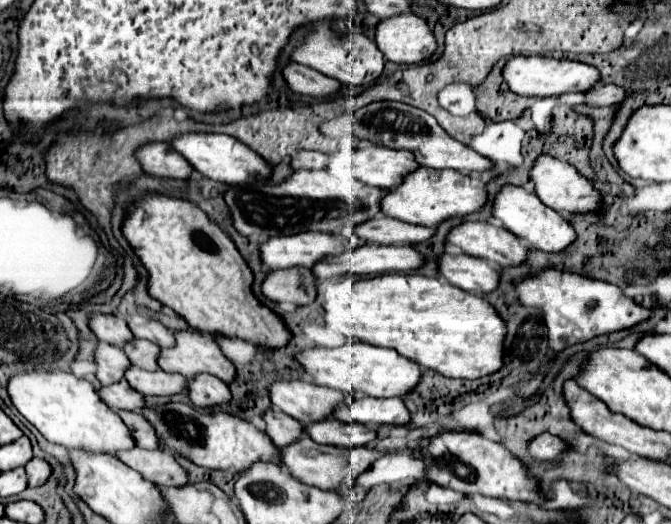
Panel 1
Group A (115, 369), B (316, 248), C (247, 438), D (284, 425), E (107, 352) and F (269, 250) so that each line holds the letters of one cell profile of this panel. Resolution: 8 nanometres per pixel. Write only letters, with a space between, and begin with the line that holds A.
A E
B F
C
D

